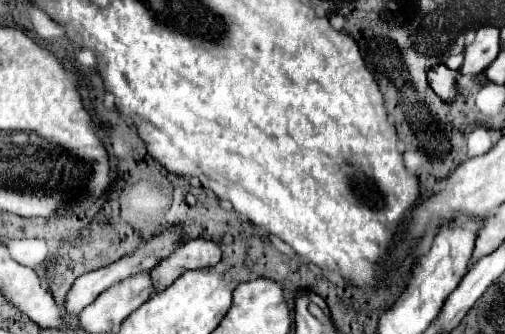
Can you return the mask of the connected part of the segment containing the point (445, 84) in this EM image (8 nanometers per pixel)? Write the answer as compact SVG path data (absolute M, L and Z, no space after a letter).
M436 64L432 66L428 72L428 84L432 86L432 90L446 102L452 102L456 98L456 86L454 86L454 72L450 68L446 68L444 64Z

